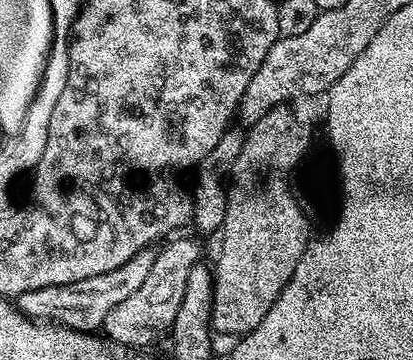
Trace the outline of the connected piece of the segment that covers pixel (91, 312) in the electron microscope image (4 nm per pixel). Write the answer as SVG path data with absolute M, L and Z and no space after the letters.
M154 247L143 248L123 266L94 278L81 278L81 282L69 282L65 286L44 286L41 290L29 290L17 298L17 307L23 315L40 322L53 321L64 328L77 329L88 334L98 331L110 310L125 298L131 297L144 284L156 256Z

